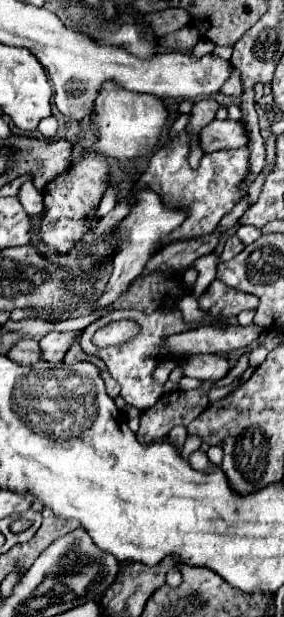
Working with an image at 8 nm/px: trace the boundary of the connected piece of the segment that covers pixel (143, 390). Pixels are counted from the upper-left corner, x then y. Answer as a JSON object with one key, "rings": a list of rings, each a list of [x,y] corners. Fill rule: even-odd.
{"rings":[[[116,310],[116,312],[110,312],[110,314],[106,314],[106,316],[102,316],[102,318],[96,320],[94,324],[90,324],[90,326],[84,330],[84,334],[82,334],[80,346],[84,348],[84,352],[88,352],[88,354],[98,354],[98,356],[106,362],[110,374],[112,374],[112,376],[118,380],[118,384],[122,386],[120,396],[122,396],[128,404],[132,404],[132,406],[136,406],[136,408],[140,408],[140,410],[146,410],[146,408],[150,408],[152,404],[156,404],[156,400],[162,396],[162,386],[156,386],[156,384],[150,380],[152,370],[154,370],[156,364],[158,364],[158,360],[154,360],[154,352],[156,352],[160,358],[164,358],[166,352],[164,352],[164,348],[162,348],[162,340],[164,340],[166,336],[170,336],[170,334],[184,332],[184,330],[190,330],[190,328],[192,328],[192,326],[188,326],[188,324],[182,320],[180,314],[174,314],[174,316],[172,316],[170,310],[160,310],[160,312],[148,314],[148,316],[144,316],[142,312],[136,312],[136,310]],[[122,318],[134,320],[134,322],[138,324],[138,328],[140,328],[138,334],[122,346],[122,350],[120,350],[120,346],[108,346],[108,348],[96,348],[96,346],[92,346],[92,336],[94,336],[96,330],[100,330],[102,326],[106,326],[106,324],[110,324],[110,322],[122,320]]]}

